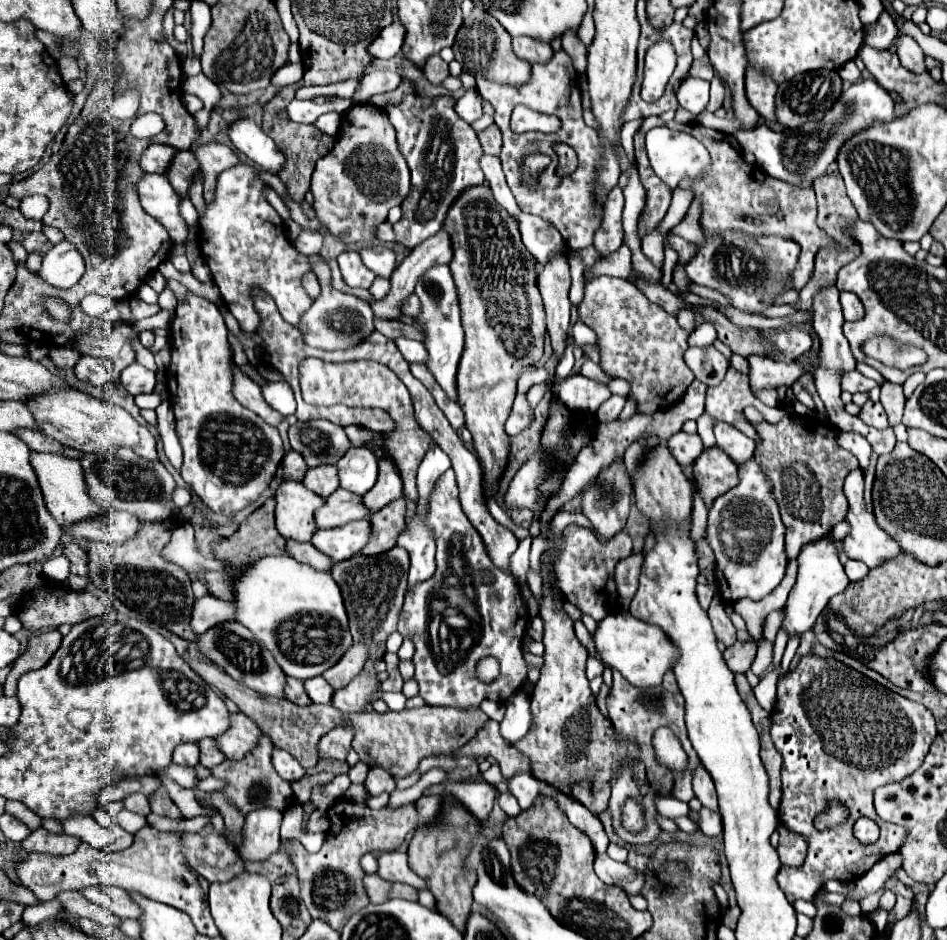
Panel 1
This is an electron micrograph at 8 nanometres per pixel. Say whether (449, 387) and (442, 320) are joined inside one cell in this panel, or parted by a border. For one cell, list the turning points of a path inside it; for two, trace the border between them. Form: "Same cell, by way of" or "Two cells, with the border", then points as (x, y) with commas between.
Same cell, by way of (452, 354)

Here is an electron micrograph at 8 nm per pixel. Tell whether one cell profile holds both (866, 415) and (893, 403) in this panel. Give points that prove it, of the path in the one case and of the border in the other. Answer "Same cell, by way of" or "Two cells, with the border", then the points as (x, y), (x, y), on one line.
Two cells, with the border (880, 401), (886, 412), (889, 427)

